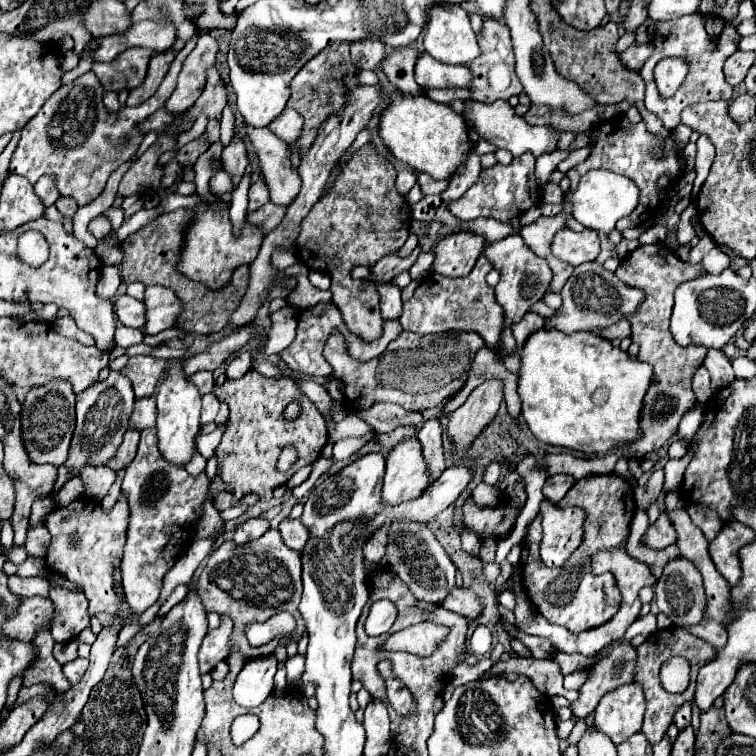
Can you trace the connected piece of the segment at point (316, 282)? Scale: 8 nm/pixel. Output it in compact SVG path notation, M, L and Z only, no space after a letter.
M310 270L308 277L312 285L319 290L325 291L330 288L331 279L325 273L322 273L321 271Z

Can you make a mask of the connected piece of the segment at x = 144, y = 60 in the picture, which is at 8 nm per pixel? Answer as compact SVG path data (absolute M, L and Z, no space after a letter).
M128 49L112 63L94 63L92 71L100 79L104 91L132 91L146 79L146 67L150 63L150 49Z

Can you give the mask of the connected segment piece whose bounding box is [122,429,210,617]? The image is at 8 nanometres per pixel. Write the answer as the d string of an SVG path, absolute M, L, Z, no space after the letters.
M146 429L140 435L140 445L134 461L128 465L122 479L122 493L130 507L128 541L122 559L122 587L132 615L148 609L160 595L162 579L172 569L186 545L192 543L196 527L204 515L204 503L210 479L206 471L190 475L162 457L158 451L156 429Z

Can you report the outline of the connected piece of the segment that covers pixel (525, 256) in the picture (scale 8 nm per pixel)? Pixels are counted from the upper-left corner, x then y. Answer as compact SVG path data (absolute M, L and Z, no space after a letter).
M508 235L502 241L486 245L484 255L486 255L486 259L490 259L494 269L500 271L500 283L496 285L496 299L504 307L504 313L506 313L506 327L504 327L504 335L502 335L502 347L506 351L516 351L510 325L520 321L524 317L524 313L530 309L530 305L542 299L542 295L548 291L548 285L552 281L552 271L542 257L534 255L526 247L526 243L522 241L520 235Z

